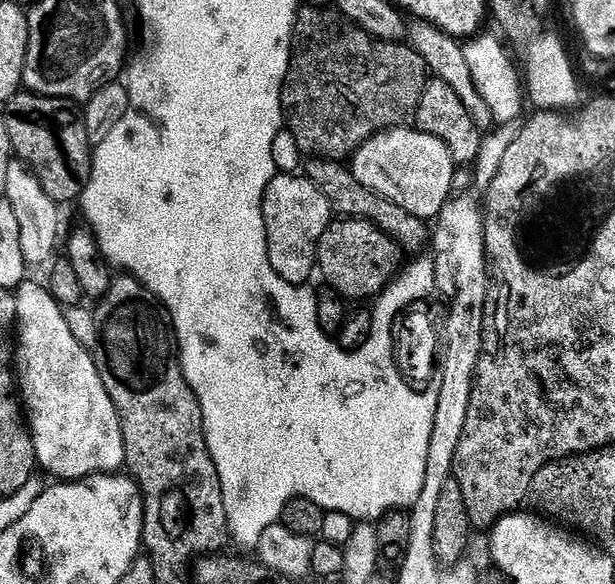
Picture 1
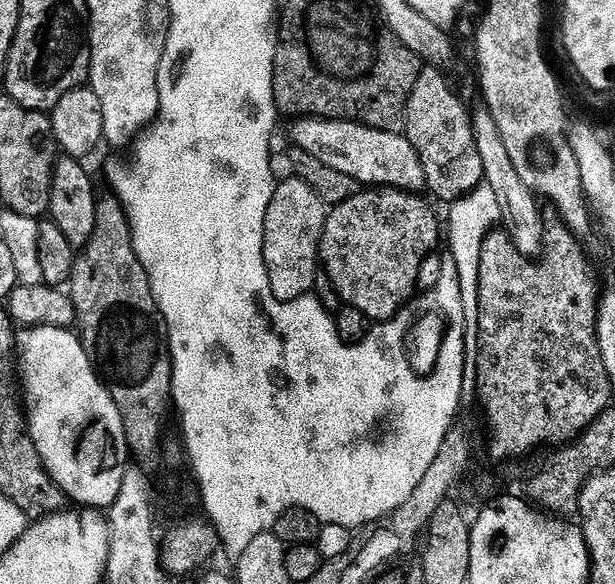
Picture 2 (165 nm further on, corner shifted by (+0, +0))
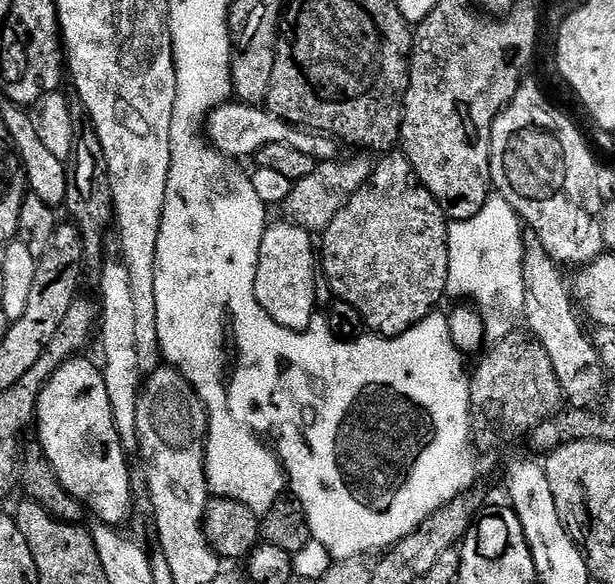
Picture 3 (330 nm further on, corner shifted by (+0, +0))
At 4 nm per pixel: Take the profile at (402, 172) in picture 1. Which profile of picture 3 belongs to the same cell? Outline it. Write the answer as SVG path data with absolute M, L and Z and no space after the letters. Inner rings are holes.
M243 102L221 104L213 112L209 112L206 117L206 136L213 148L217 148L229 158L252 158L262 150L262 146L271 144L285 144L294 150L302 150L302 154L317 162L333 159L334 156L333 137L315 130L297 128L296 125L288 124L263 107Z

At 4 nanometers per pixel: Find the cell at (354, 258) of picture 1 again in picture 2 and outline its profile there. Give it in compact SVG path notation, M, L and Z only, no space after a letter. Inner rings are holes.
M372 186L367 190L361 190L354 198L350 198L346 202L335 205L324 217L324 233L320 239L320 264L322 270L330 278L330 282L334 286L334 290L338 290L341 301L347 307L354 310L362 310L362 314L366 314L369 322L383 322L392 320L401 312L404 307L417 295L416 283L420 280L420 271L424 268L424 259L442 244L442 220L436 217L436 212L430 205L424 201L423 195L415 192L403 192L400 188L385 188L383 186Z

